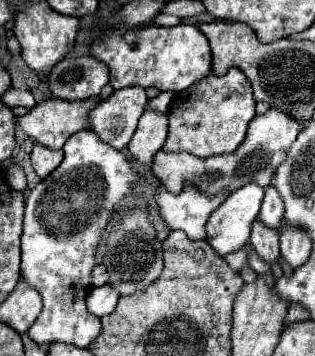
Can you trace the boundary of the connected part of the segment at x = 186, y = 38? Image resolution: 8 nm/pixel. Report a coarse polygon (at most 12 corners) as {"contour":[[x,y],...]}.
{"contour":[[184,23],[104,31],[90,55],[114,89],[178,93],[212,71]]}

